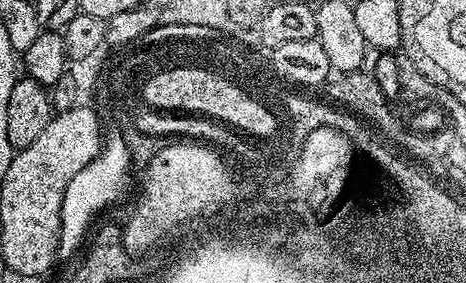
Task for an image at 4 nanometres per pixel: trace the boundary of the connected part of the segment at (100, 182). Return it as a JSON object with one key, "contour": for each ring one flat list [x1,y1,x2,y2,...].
{"contour":[[108,129,104,132,105,140,99,154,76,174,65,190,61,206,61,238,58,240,58,257,61,261,73,259,85,241,86,230,92,218,100,213,107,204,117,200,120,192,126,186,126,180,132,163,127,152,122,130]]}

